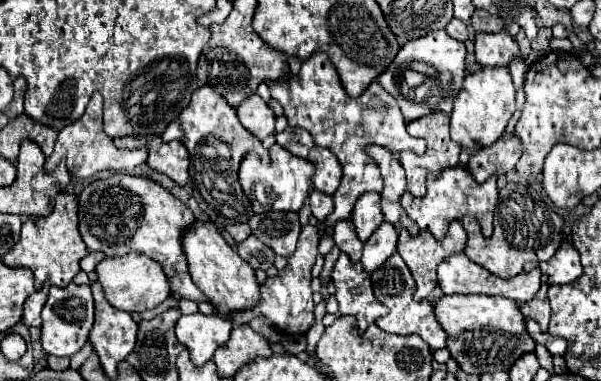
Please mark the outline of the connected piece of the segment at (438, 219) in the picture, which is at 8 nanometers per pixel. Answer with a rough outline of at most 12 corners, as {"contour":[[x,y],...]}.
{"contour":[[467,167],[427,175],[427,195],[403,193],[405,213],[441,239],[473,215],[493,233],[497,177],[477,183]]}

